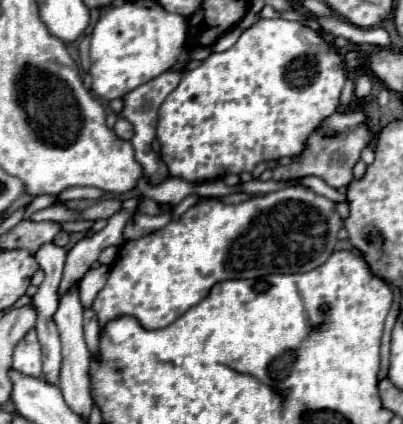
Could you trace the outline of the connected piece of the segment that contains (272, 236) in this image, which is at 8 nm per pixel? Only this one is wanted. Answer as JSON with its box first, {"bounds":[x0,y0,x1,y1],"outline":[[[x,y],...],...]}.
{"bounds":[93,186,343,330],"outline":[[[301,186],[271,192],[263,198],[253,198],[239,204],[221,204],[217,200],[195,204],[181,216],[181,220],[169,222],[165,228],[137,240],[129,240],[121,246],[125,250],[119,252],[105,288],[93,302],[93,310],[99,318],[99,328],[103,330],[111,320],[117,320],[121,316],[137,318],[139,324],[147,330],[165,328],[189,308],[199,304],[217,282],[315,270],[335,250],[337,232],[341,230],[341,226],[343,220],[335,212],[335,204]]]}

